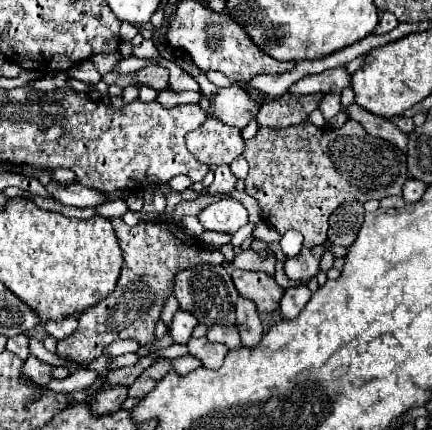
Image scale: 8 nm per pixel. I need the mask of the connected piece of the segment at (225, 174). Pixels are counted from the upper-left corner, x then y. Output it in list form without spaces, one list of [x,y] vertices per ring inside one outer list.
[[[222,164],[214,170],[214,182],[208,188],[208,192],[210,192],[210,196],[222,194],[222,192],[232,192],[234,184],[236,184],[236,176],[232,174],[232,170],[226,164]]]

